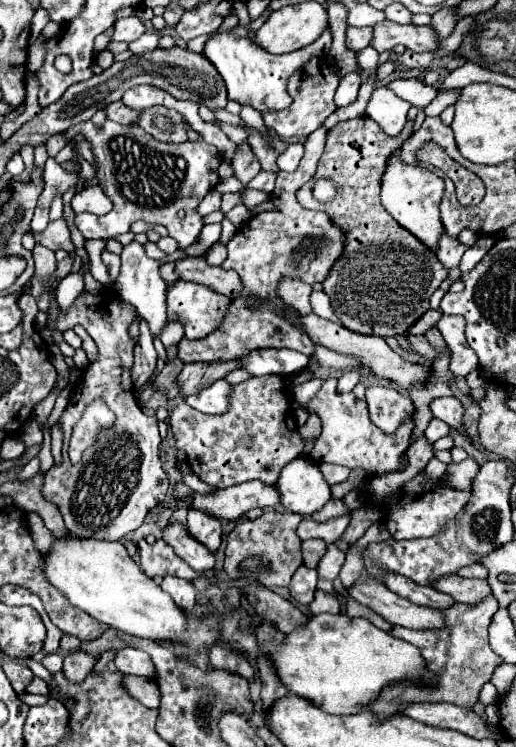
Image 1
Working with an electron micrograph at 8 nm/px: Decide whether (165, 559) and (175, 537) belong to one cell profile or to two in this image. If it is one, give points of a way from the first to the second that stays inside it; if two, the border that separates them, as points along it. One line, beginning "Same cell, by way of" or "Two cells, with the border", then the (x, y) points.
Two cells, with the border (163, 538), (163, 540), (166, 543), (168, 543), (170, 547), (172, 547), (172, 549), (175, 551), (175, 554), (177, 556), (180, 556), (198, 575)

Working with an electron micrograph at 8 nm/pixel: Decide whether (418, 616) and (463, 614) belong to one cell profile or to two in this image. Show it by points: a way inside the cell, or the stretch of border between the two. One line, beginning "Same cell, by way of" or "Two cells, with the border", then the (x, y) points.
Two cells, with the border (393, 626), (400, 626), (405, 627), (406, 629), (420, 631), (440, 630), (441, 628), (445, 627), (445, 619), (442, 610)

